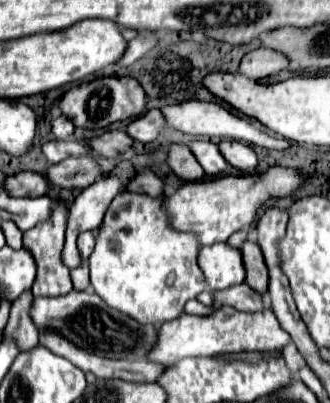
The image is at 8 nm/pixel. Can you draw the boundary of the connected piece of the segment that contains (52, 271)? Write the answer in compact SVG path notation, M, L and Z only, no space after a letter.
M55 204L53 214L47 222L31 228L23 234L23 248L31 252L37 264L37 278L33 284L33 296L63 296L73 290L69 268L63 264L63 244L65 244L65 224L67 224L67 208L65 204Z

